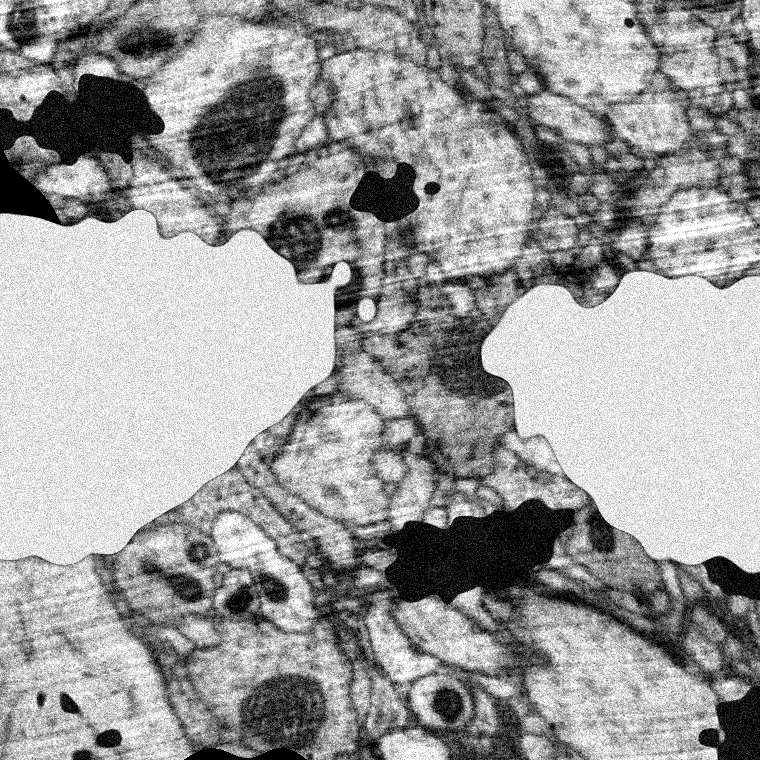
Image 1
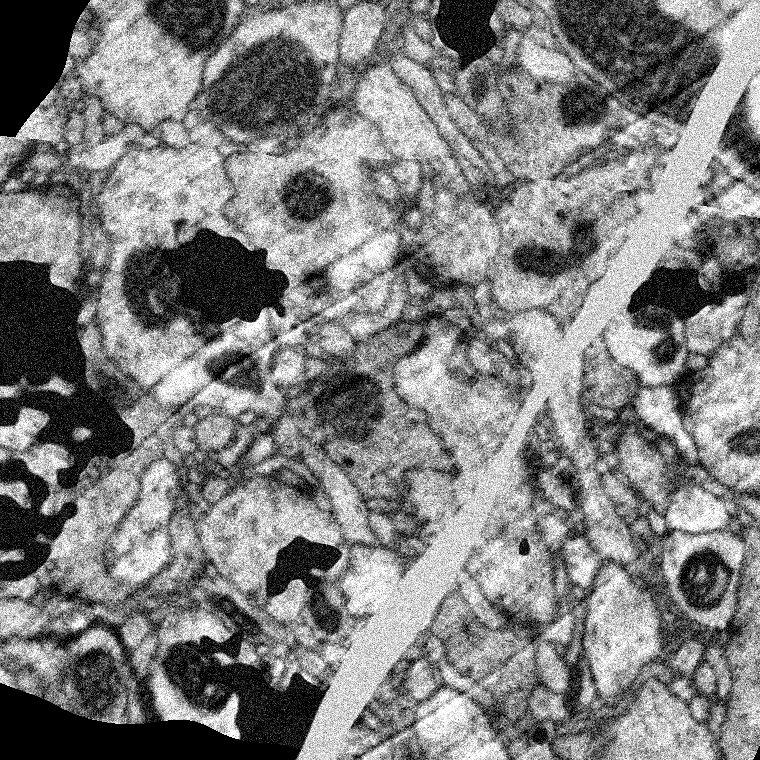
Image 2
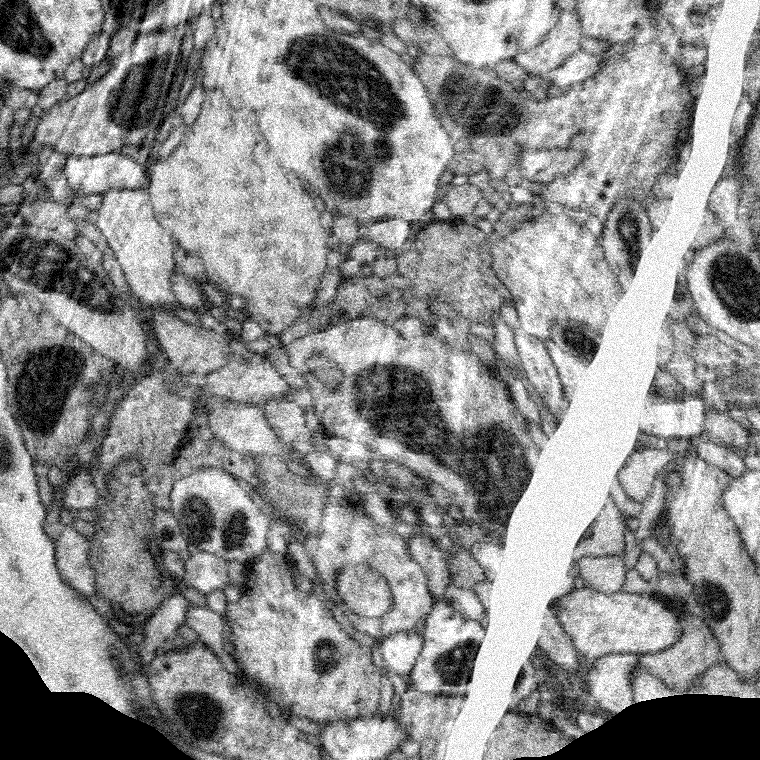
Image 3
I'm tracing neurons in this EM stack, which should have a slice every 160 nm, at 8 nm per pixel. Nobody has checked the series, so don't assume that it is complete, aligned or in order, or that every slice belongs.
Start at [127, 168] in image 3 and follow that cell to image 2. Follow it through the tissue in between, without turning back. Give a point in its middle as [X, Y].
[362, 31]

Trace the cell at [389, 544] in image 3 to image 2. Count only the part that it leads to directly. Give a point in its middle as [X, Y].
[656, 469]

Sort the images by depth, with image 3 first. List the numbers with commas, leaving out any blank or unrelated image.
3, 2, 1

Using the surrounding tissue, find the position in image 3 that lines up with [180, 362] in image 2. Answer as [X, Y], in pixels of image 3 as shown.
[416, 142]

